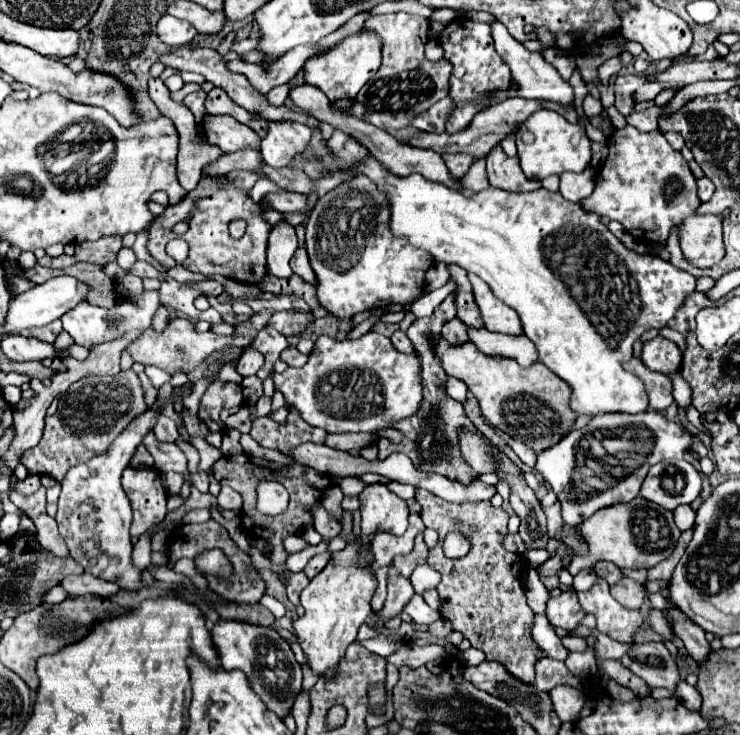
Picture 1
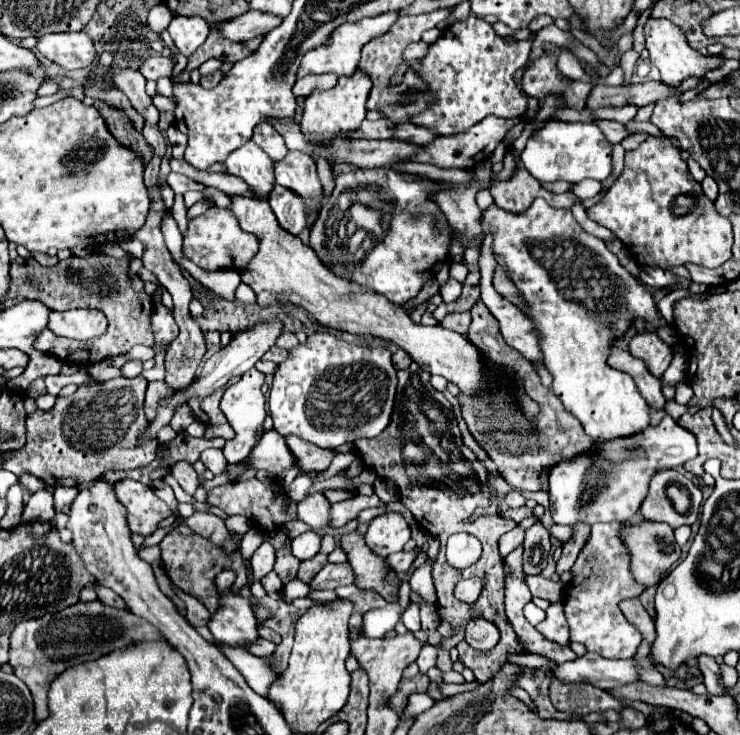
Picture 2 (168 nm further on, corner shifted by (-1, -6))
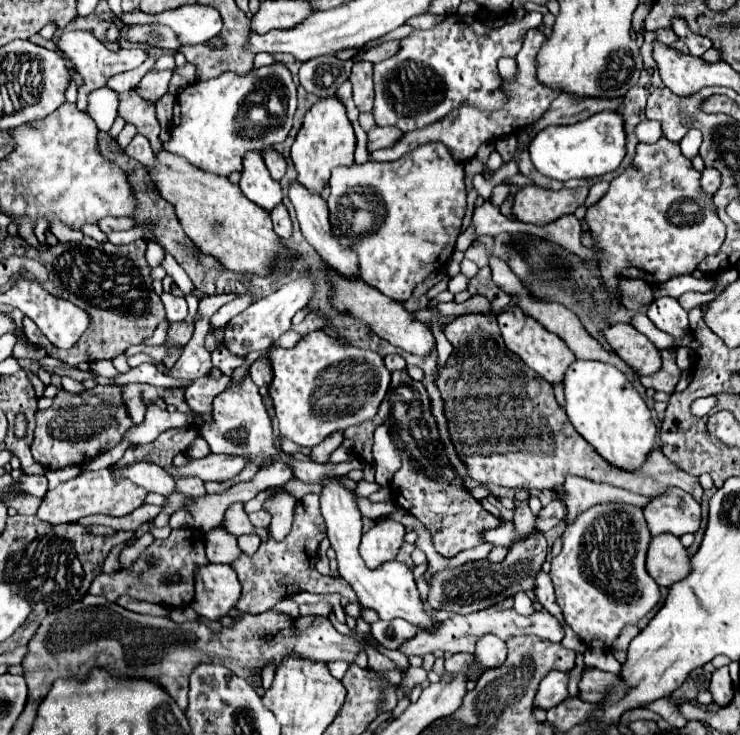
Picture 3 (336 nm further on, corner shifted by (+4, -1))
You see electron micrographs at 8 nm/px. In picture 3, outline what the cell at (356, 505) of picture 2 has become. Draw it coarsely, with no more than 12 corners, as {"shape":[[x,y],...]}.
{"shape":[[320,495],[296,503],[284,541],[262,541],[232,563],[236,607],[264,613],[286,595],[340,593],[342,577],[316,571],[326,527]]}

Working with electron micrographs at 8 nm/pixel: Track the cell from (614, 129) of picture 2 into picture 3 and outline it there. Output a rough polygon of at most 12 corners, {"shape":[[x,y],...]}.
{"shape":[[640,121],[638,141],[652,143],[662,137],[660,123]]}

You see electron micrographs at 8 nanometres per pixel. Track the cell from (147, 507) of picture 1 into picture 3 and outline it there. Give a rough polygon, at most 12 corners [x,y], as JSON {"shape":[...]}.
{"shape":[[110,469],[82,471],[48,491],[36,515],[76,523],[124,517],[146,489]]}

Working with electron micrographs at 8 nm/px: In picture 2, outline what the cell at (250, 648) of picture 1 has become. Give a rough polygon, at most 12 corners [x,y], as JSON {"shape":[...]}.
{"shape":[[233,570],[217,574],[221,604],[207,628],[223,644],[249,646],[257,622],[249,600],[231,592]]}

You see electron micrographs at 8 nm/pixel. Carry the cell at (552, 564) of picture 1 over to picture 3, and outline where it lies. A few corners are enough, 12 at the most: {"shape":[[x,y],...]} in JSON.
{"shape":[[568,475],[566,523],[596,503],[644,507],[648,497]]}

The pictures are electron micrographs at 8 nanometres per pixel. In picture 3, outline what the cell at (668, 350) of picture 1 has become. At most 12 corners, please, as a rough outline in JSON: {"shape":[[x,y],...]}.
{"shape":[[632,325],[604,331],[610,347],[640,375],[660,369],[660,351]]}

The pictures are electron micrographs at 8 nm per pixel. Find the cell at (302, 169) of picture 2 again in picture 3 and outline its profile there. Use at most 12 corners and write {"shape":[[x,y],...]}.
{"shape":[[290,181],[288,199],[304,239],[344,277],[356,277],[356,253],[342,249],[326,201]]}

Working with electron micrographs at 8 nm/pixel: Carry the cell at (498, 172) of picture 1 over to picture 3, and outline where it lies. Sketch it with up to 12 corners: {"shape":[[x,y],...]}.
{"shape":[[522,187],[512,217],[546,225],[574,213],[588,189]]}

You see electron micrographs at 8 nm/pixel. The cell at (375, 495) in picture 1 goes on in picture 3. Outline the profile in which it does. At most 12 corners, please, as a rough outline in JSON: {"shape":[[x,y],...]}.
{"shape":[[390,517],[362,535],[366,565],[392,561],[404,543],[404,525]]}

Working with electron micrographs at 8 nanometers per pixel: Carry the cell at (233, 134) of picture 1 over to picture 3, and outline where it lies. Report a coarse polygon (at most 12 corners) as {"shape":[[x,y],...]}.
{"shape":[[258,151],[244,155],[238,185],[266,211],[282,201]]}

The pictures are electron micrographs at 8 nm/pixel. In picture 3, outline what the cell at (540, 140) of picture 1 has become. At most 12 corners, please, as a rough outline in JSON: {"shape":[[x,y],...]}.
{"shape":[[602,111],[548,125],[530,143],[538,173],[568,181],[616,171],[624,121]]}

